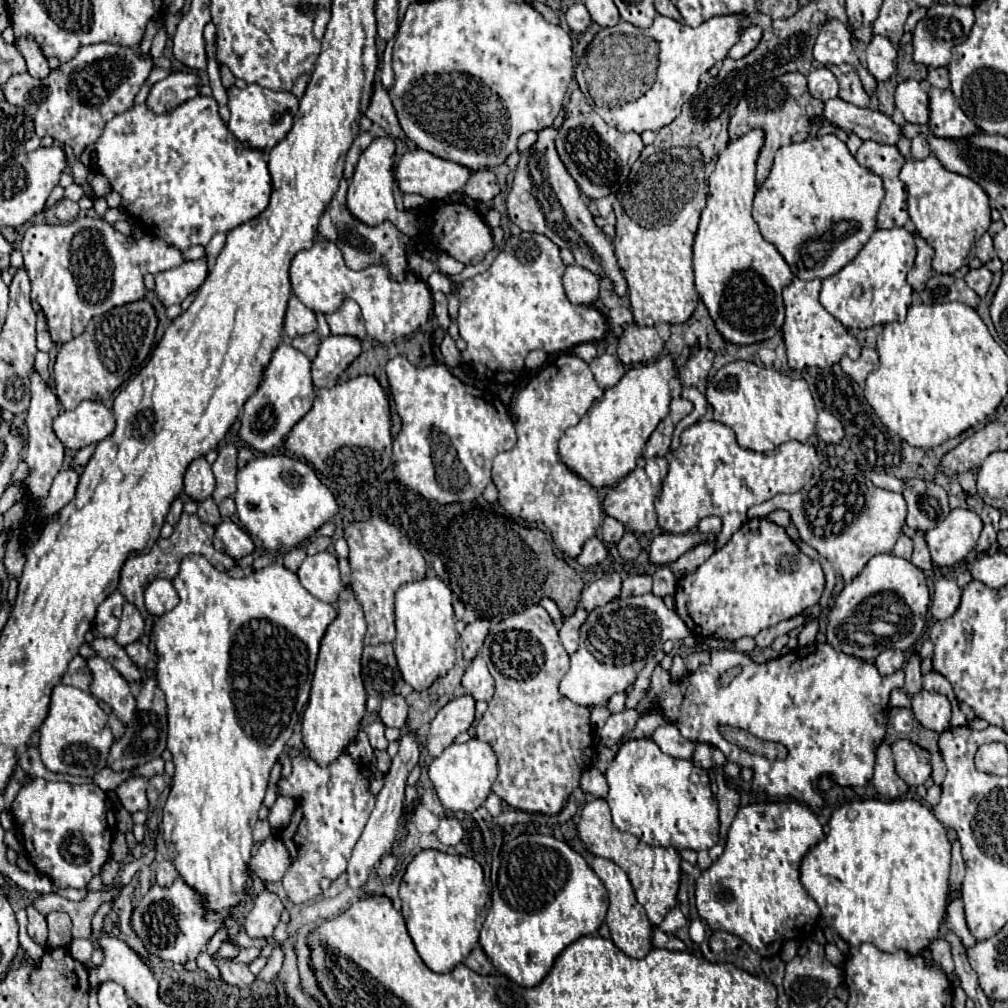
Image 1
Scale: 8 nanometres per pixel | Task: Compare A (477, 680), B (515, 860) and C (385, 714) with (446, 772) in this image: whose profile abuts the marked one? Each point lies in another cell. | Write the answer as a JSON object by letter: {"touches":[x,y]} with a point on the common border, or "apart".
{"A":"apart","B":"apart","C":"apart"}

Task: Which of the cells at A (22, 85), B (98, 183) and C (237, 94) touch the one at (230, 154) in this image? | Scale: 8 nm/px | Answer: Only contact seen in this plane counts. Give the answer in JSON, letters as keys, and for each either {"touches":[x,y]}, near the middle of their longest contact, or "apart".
{"A":{"touches":[111,119]},"B":{"touches":[106,177]},"C":{"touches":[243,144]}}

